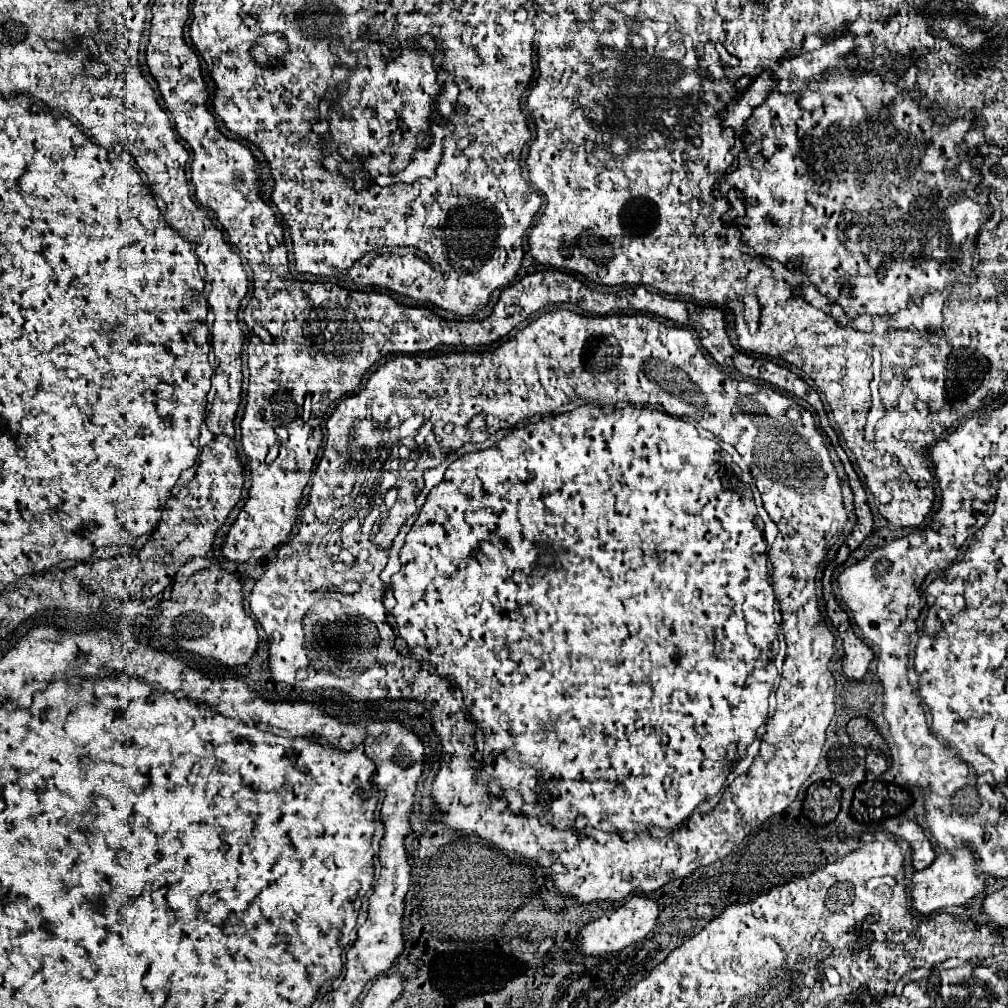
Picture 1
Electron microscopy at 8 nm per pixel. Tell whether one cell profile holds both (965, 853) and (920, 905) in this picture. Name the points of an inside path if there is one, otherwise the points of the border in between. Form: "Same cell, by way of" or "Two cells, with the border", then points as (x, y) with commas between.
Same cell, by way of (960, 880)

